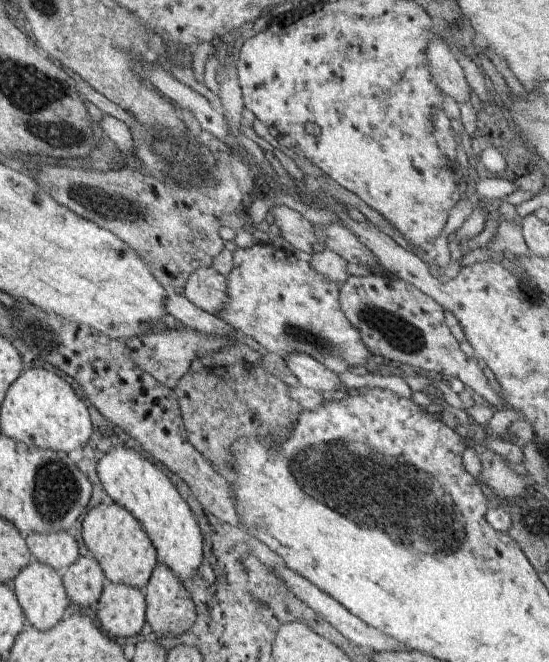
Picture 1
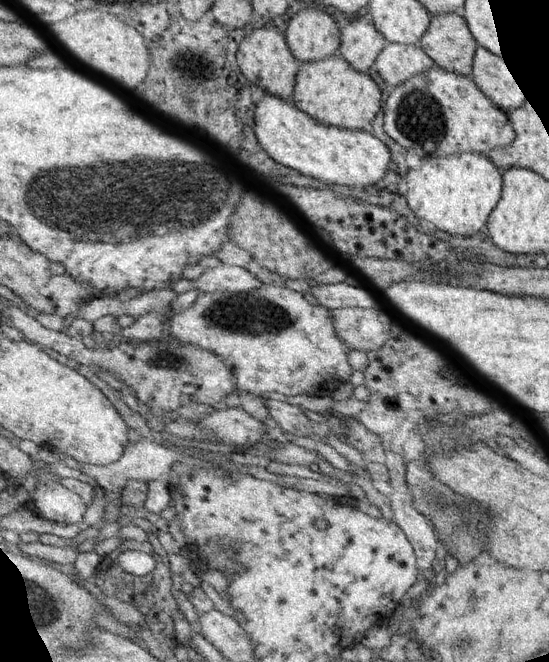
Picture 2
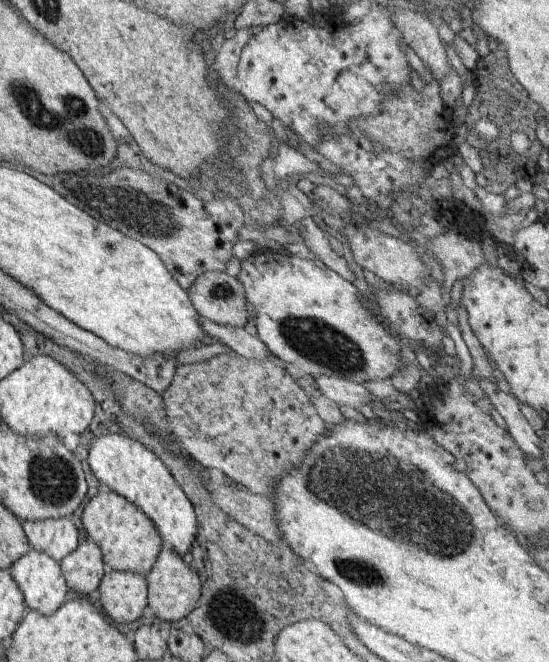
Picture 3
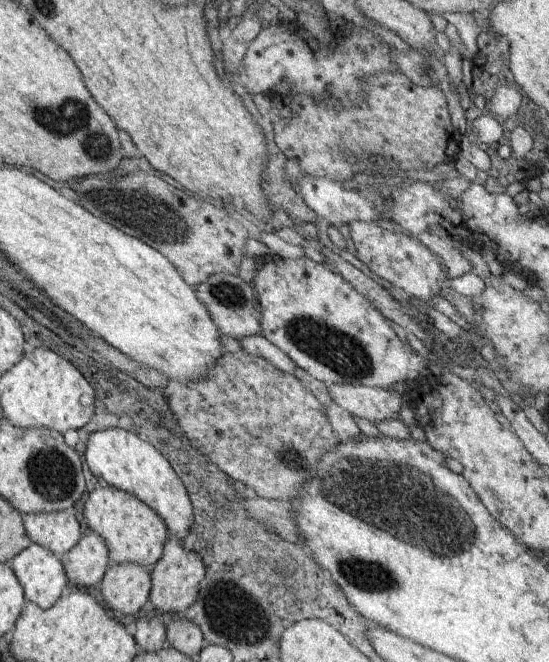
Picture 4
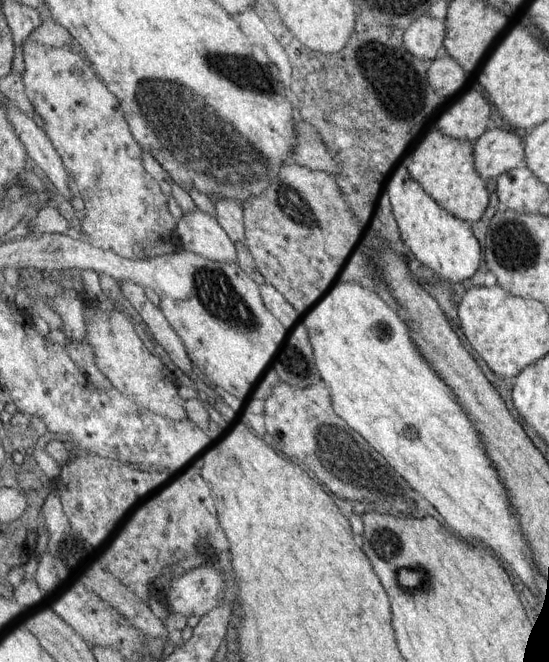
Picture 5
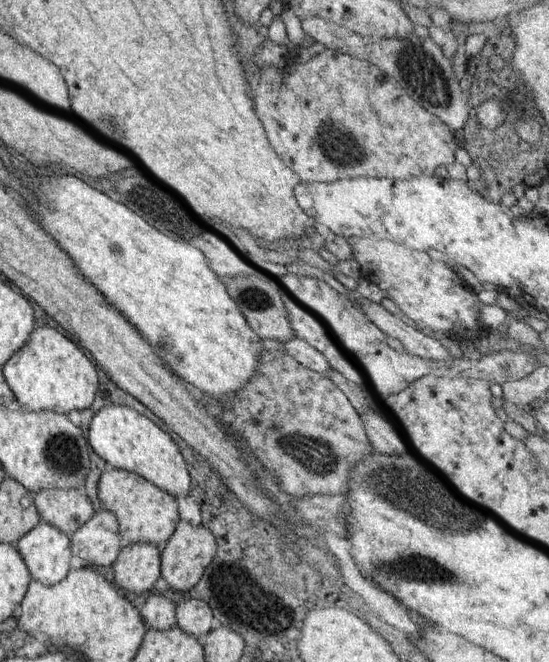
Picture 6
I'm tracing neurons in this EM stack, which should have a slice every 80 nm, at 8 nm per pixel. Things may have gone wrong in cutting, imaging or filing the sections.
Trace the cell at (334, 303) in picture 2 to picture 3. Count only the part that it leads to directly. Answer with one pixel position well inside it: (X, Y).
(238, 339)

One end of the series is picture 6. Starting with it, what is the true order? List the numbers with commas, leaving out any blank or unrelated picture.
6, 5, 4, 3, 2, 1

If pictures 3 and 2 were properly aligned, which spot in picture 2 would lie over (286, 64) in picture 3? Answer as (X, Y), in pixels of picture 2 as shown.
(367, 574)

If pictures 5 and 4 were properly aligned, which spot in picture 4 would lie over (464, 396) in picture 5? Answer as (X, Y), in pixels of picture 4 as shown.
(68, 312)

